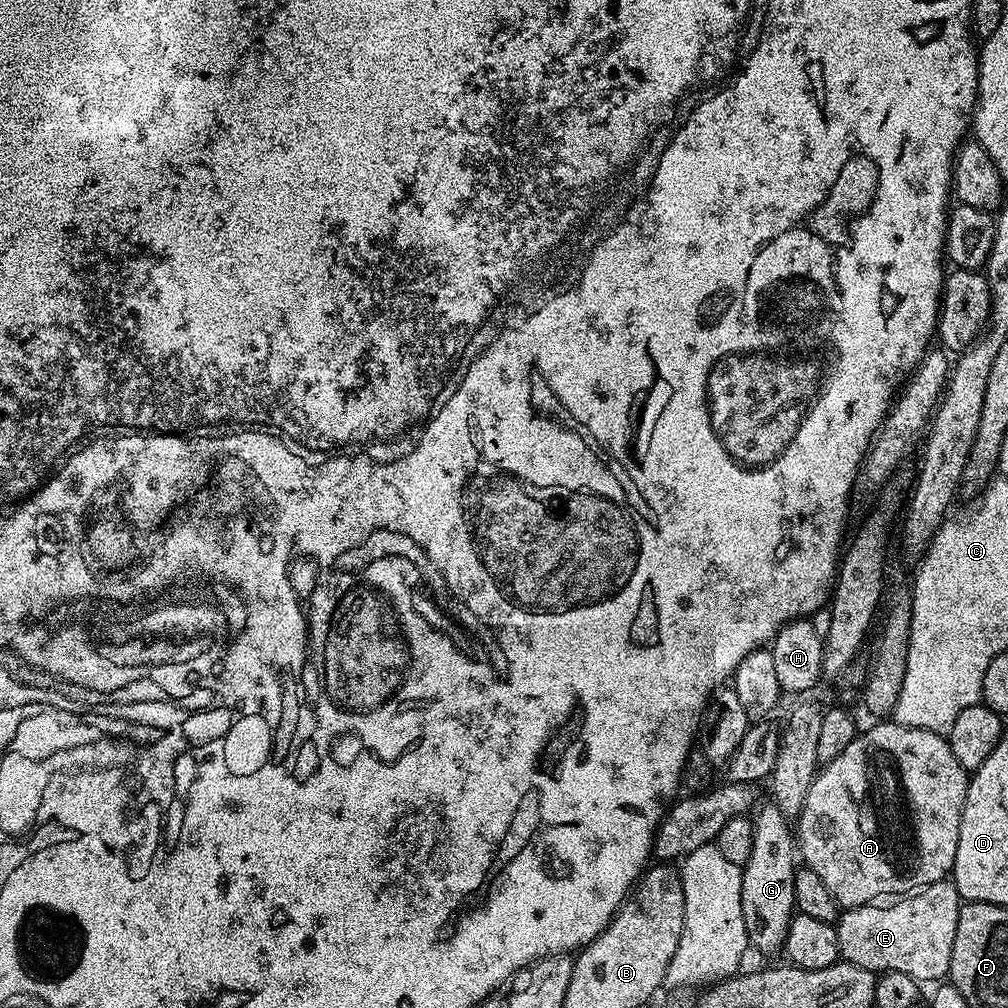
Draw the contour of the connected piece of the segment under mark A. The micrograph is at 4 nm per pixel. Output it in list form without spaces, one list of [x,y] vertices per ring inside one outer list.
[[[876,722],[869,732],[857,734],[838,758],[817,771],[794,824],[799,855],[806,867],[826,882],[830,894],[844,910],[885,898],[900,898],[928,884],[937,884],[954,866],[969,779],[970,774],[954,758],[954,750],[950,750],[939,731]]]

